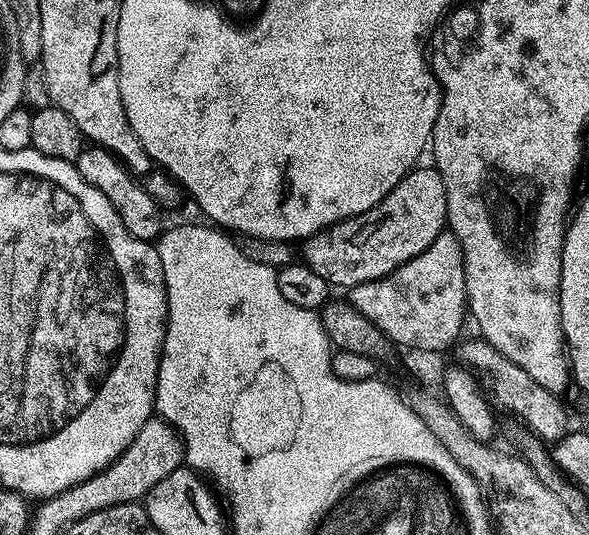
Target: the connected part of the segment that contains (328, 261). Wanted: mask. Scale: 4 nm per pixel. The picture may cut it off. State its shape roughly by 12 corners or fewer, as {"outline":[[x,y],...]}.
{"outline":[[435,167],[303,242],[344,291],[422,255],[448,224]]}

